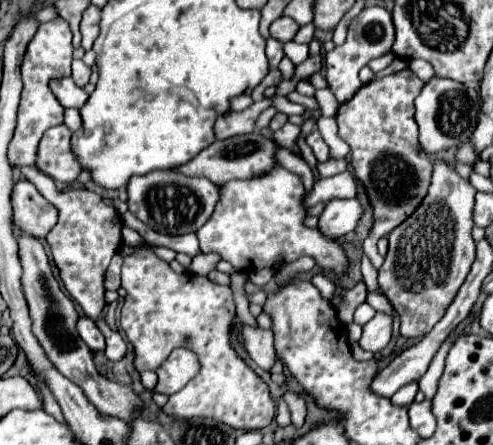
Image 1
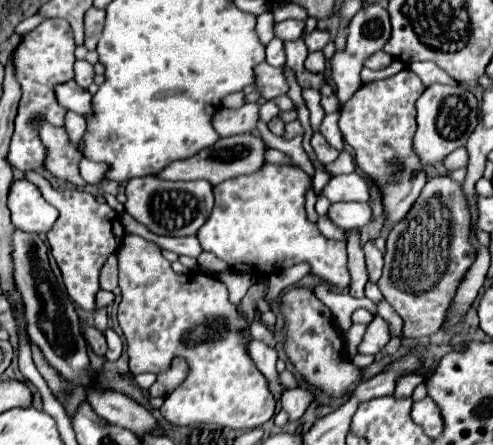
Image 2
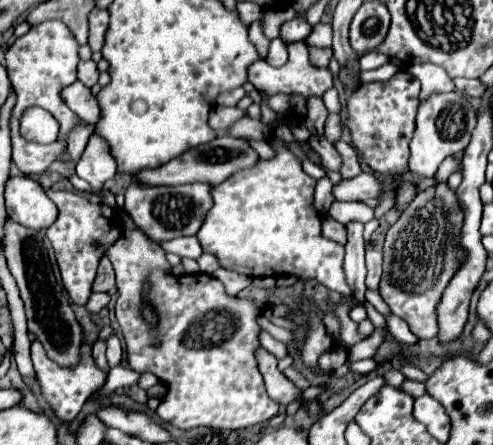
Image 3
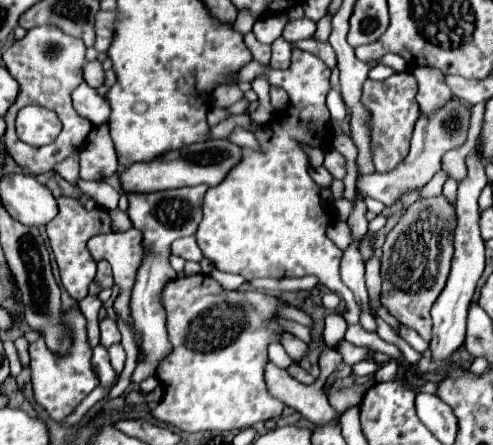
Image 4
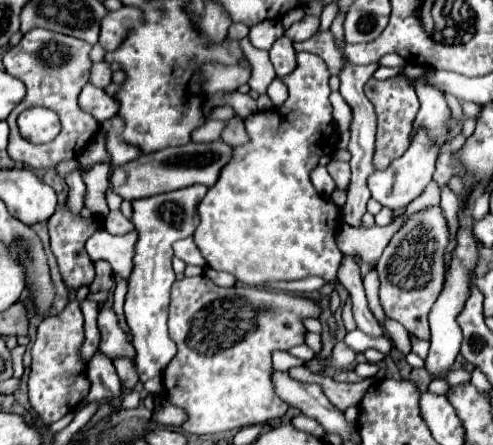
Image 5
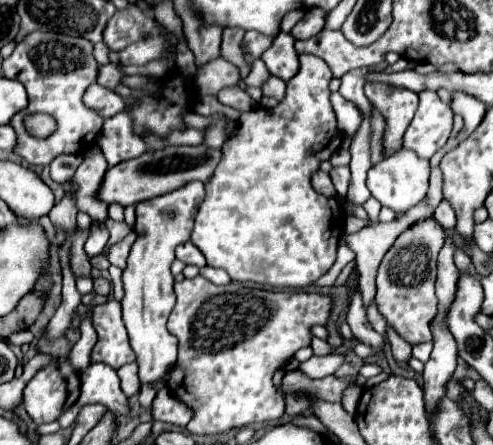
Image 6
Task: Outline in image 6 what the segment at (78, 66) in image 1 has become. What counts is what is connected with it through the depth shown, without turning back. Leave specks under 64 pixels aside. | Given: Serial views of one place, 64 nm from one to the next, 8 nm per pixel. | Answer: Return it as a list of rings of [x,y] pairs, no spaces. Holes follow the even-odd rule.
[[[104,64],[98,68],[98,76],[96,76],[96,82],[104,88],[114,88],[120,84],[120,78],[124,74],[118,70],[116,64]]]

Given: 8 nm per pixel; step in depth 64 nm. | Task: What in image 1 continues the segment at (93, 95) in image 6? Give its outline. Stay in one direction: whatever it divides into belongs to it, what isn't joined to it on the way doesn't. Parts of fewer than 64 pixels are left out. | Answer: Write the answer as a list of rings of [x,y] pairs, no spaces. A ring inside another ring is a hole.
[[[60,78],[60,80],[50,80],[50,90],[54,96],[60,100],[64,108],[82,108],[84,102],[88,100],[88,94],[78,88],[72,78]]]

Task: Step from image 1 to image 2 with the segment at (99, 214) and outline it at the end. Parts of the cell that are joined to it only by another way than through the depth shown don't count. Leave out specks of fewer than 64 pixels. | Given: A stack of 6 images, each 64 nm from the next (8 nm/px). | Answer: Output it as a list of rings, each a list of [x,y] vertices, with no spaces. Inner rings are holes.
[[[26,172],[26,178],[38,186],[42,196],[58,208],[60,216],[54,228],[48,232],[48,242],[52,256],[62,272],[62,280],[70,298],[86,312],[96,310],[96,294],[100,290],[100,268],[106,264],[108,256],[114,254],[124,240],[124,226],[120,214],[114,212],[106,202],[98,202],[96,196],[82,190],[56,190],[40,172]],[[106,328],[106,330],[104,330],[104,336],[106,336],[106,340],[108,340],[106,360],[114,362],[114,360],[118,360],[120,354],[122,354],[122,338],[120,338],[112,328]]]

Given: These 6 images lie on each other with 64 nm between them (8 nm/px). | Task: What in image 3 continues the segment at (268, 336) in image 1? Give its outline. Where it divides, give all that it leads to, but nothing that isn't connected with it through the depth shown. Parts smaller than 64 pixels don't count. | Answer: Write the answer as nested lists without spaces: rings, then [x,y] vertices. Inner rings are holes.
[[[262,346],[256,350],[256,360],[258,360],[258,368],[260,374],[264,376],[266,382],[266,390],[268,396],[280,404],[290,404],[294,398],[300,396],[300,390],[278,370],[276,366],[276,358],[264,350]]]

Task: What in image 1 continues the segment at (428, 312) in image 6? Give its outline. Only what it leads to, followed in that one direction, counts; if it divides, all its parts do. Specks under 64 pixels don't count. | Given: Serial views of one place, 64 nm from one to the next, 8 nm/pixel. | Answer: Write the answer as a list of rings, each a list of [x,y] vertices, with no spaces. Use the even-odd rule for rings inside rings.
[[[436,160],[428,196],[420,208],[388,236],[390,246],[384,264],[378,268],[378,284],[382,294],[400,314],[400,334],[404,338],[420,338],[428,334],[440,316],[444,316],[470,272],[476,256],[476,244],[470,234],[474,194],[474,186],[464,180],[452,164]]]

